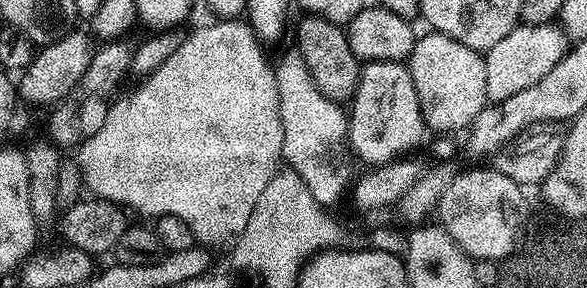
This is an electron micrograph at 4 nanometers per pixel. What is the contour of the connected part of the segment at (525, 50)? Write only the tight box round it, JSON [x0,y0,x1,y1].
[486,24,569,103]

